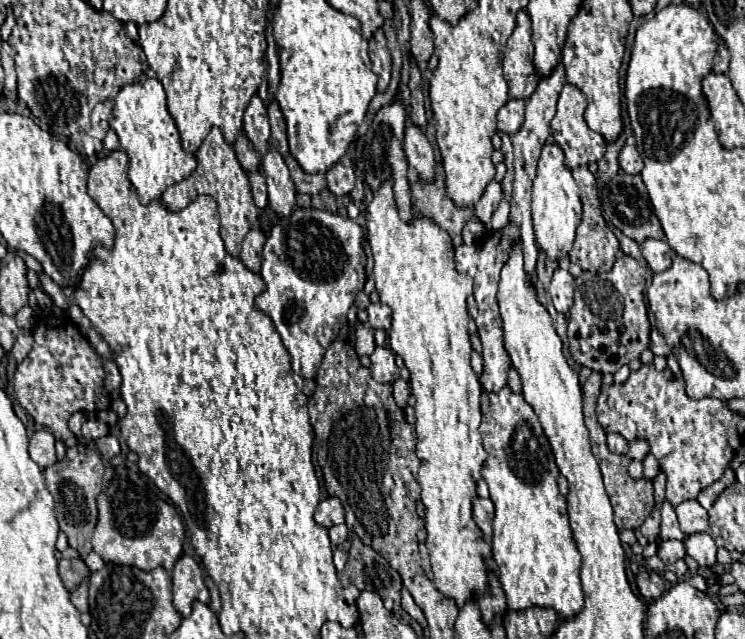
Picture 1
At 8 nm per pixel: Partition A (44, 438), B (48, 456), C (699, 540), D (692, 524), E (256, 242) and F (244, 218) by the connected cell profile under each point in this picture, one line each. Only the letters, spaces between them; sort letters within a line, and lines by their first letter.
A B
C
D
E
F

